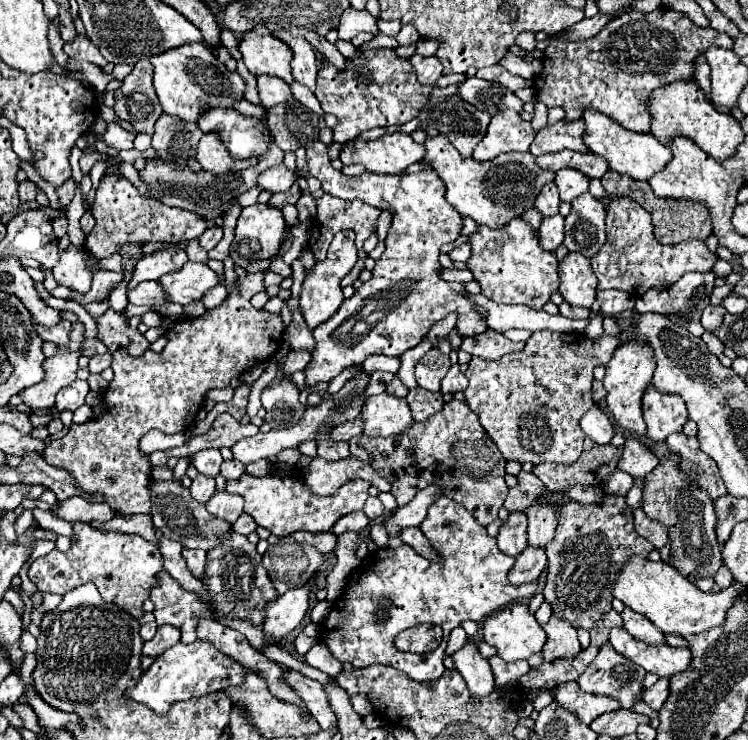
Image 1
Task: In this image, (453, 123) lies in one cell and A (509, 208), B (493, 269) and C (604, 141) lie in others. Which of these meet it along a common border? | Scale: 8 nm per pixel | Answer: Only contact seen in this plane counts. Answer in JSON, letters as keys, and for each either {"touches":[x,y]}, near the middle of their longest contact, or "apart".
{"A":{"touches":[454,146]},"B":"apart","C":"apart"}

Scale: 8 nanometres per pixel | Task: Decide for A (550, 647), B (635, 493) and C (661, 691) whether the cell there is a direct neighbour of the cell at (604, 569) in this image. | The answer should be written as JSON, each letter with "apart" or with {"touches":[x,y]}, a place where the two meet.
{"A":{"touches":[565,619]},"B":{"touches":[628,504]},"C":"apart"}

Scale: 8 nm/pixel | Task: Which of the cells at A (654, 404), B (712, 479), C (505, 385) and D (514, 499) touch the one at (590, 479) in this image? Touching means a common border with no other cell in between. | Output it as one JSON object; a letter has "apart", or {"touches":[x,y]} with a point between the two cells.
{"A":"apart","B":"apart","C":{"touches":[560,463]},"D":{"touches":[541,481]}}

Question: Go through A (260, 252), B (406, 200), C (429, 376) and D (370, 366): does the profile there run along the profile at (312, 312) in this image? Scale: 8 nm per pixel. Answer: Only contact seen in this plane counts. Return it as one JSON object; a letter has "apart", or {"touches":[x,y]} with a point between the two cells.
{"A":"apart","B":{"touches":[329,317]},"C":"apart","D":"apart"}

